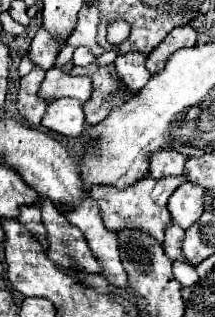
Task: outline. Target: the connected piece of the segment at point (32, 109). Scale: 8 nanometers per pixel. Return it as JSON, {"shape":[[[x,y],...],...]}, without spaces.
{"shape":[[[34,66],[34,70],[26,76],[22,76],[20,80],[20,90],[18,90],[18,102],[16,102],[16,108],[18,112],[34,126],[40,124],[42,116],[44,116],[44,110],[48,106],[48,100],[40,98],[38,90],[40,90],[40,84],[42,84],[42,78],[44,78],[46,70]]]}

